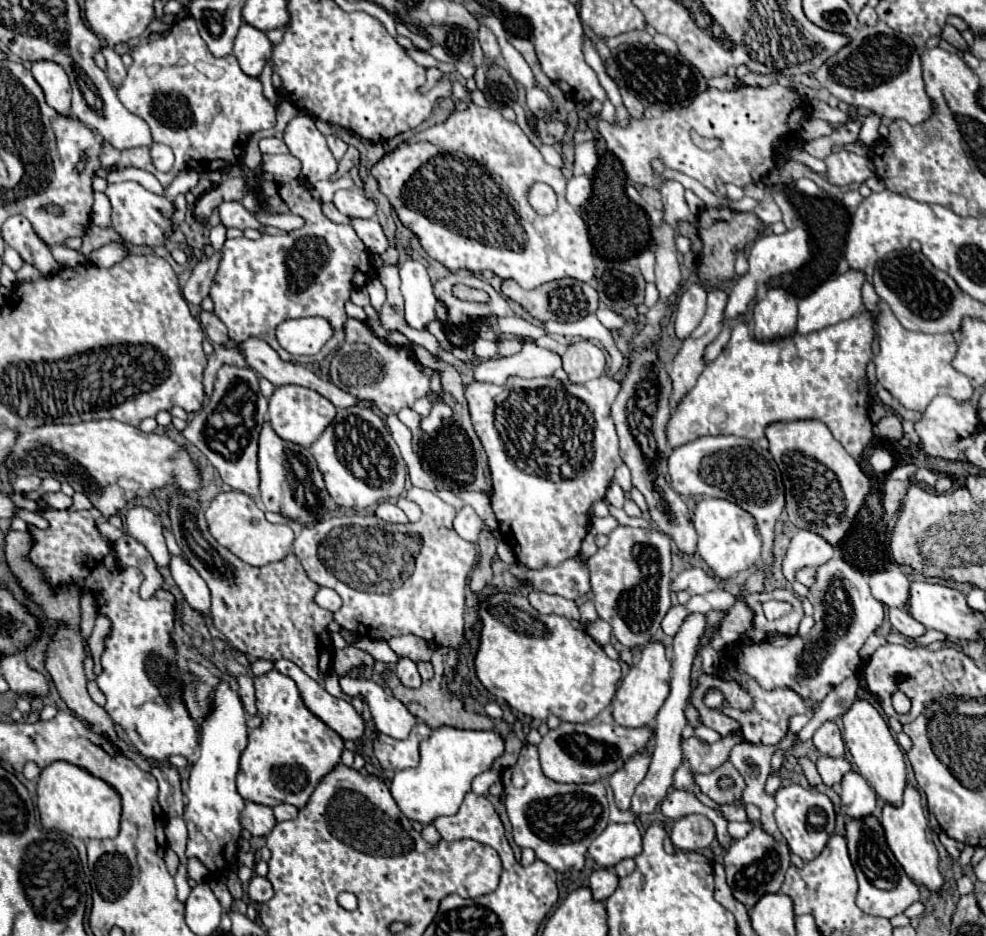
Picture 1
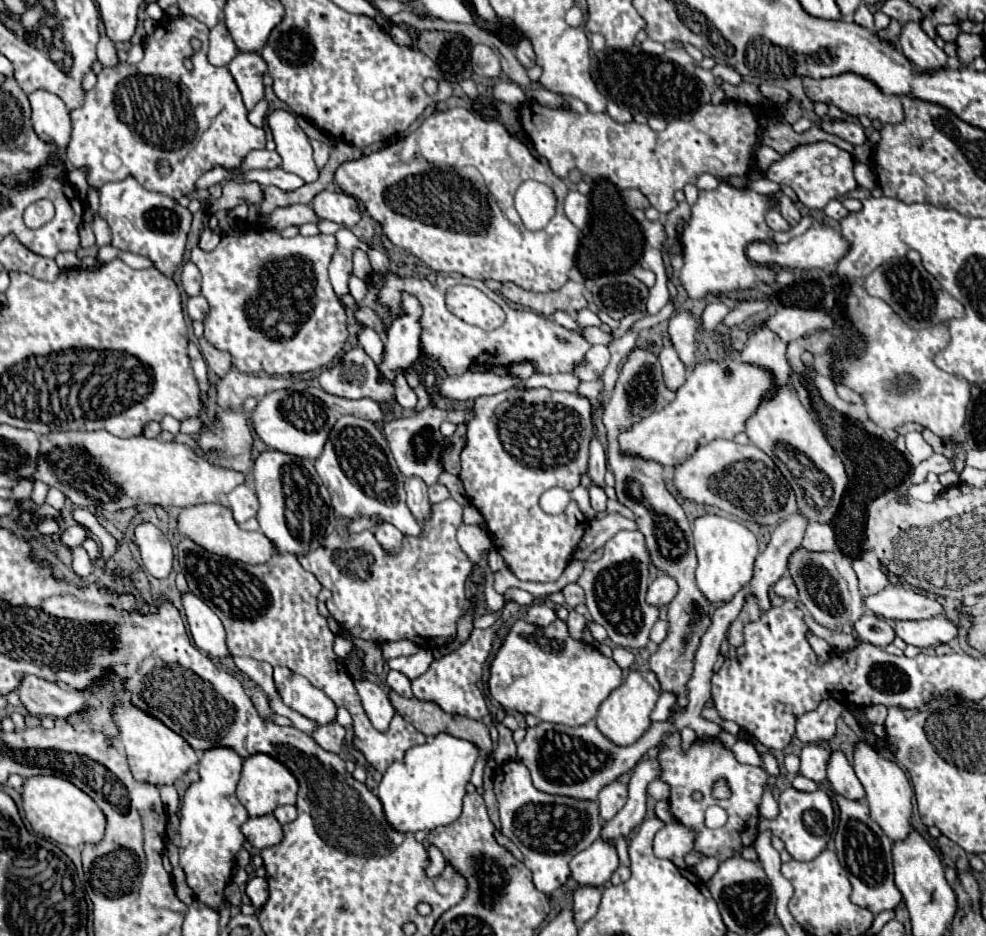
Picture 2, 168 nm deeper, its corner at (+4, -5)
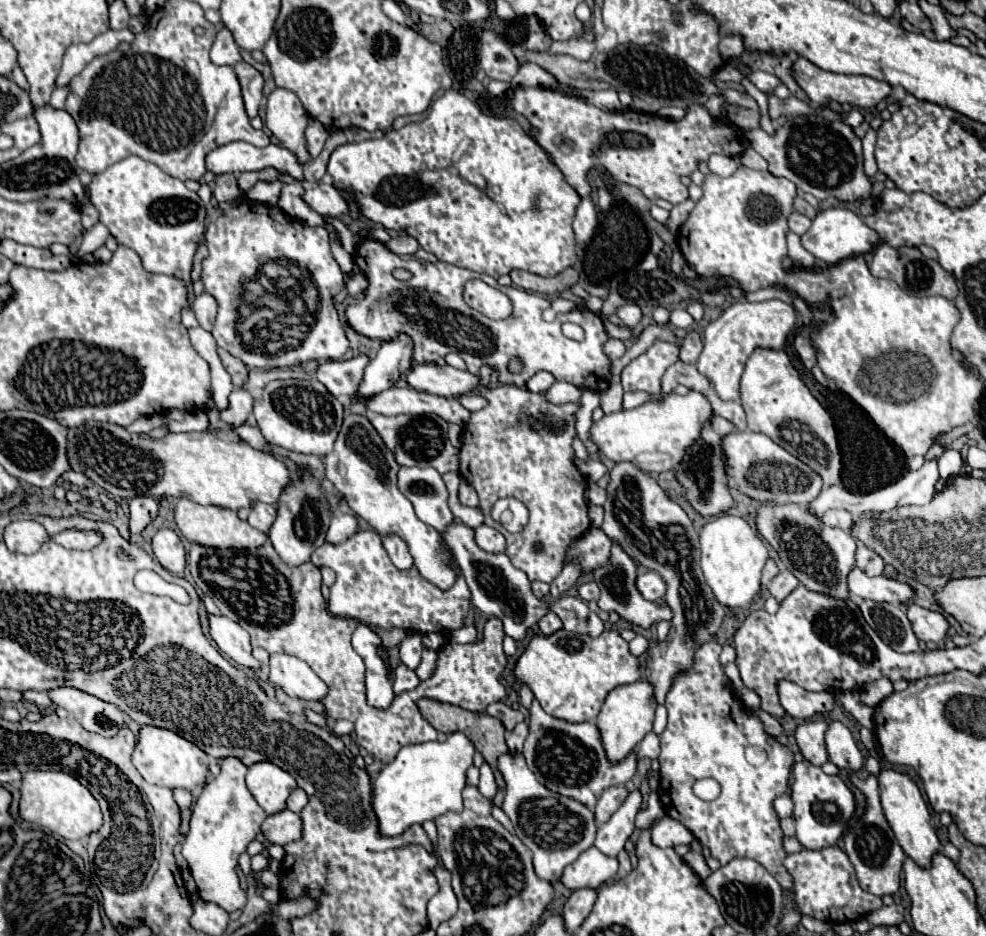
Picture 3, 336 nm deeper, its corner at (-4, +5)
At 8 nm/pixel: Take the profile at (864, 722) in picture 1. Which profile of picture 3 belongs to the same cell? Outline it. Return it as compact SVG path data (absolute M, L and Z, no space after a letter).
M883 770L879 774L879 794L881 794L881 806L885 812L885 818L895 832L895 838L903 852L921 868L929 868L933 856L939 852L941 844L935 834L935 828L931 826L931 814L929 808L917 788L917 784L903 772L897 770Z

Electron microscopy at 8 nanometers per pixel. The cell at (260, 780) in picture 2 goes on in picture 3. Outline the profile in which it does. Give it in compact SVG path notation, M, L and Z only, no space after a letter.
M259 762L249 766L247 788L267 814L277 814L285 810L287 796L297 788L297 784L295 778L279 766L271 762Z

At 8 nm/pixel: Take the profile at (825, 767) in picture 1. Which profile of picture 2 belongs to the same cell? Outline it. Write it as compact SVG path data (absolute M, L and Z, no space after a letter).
M809 744L801 752L801 774L817 784L827 780L827 764L831 752L821 744Z

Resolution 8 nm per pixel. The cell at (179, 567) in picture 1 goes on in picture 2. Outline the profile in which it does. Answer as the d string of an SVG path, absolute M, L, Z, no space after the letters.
M181 592L181 600L183 600L189 630L197 648L209 652L209 656L213 658L227 656L229 650L227 650L223 626L217 614L193 592Z

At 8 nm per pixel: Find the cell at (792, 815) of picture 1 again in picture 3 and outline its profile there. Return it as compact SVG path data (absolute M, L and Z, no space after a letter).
M807 760L793 764L791 798L795 802L793 820L797 828L797 840L809 850L833 846L841 838L849 818L855 814L855 796L847 784L839 776L827 776L819 766L813 766Z

